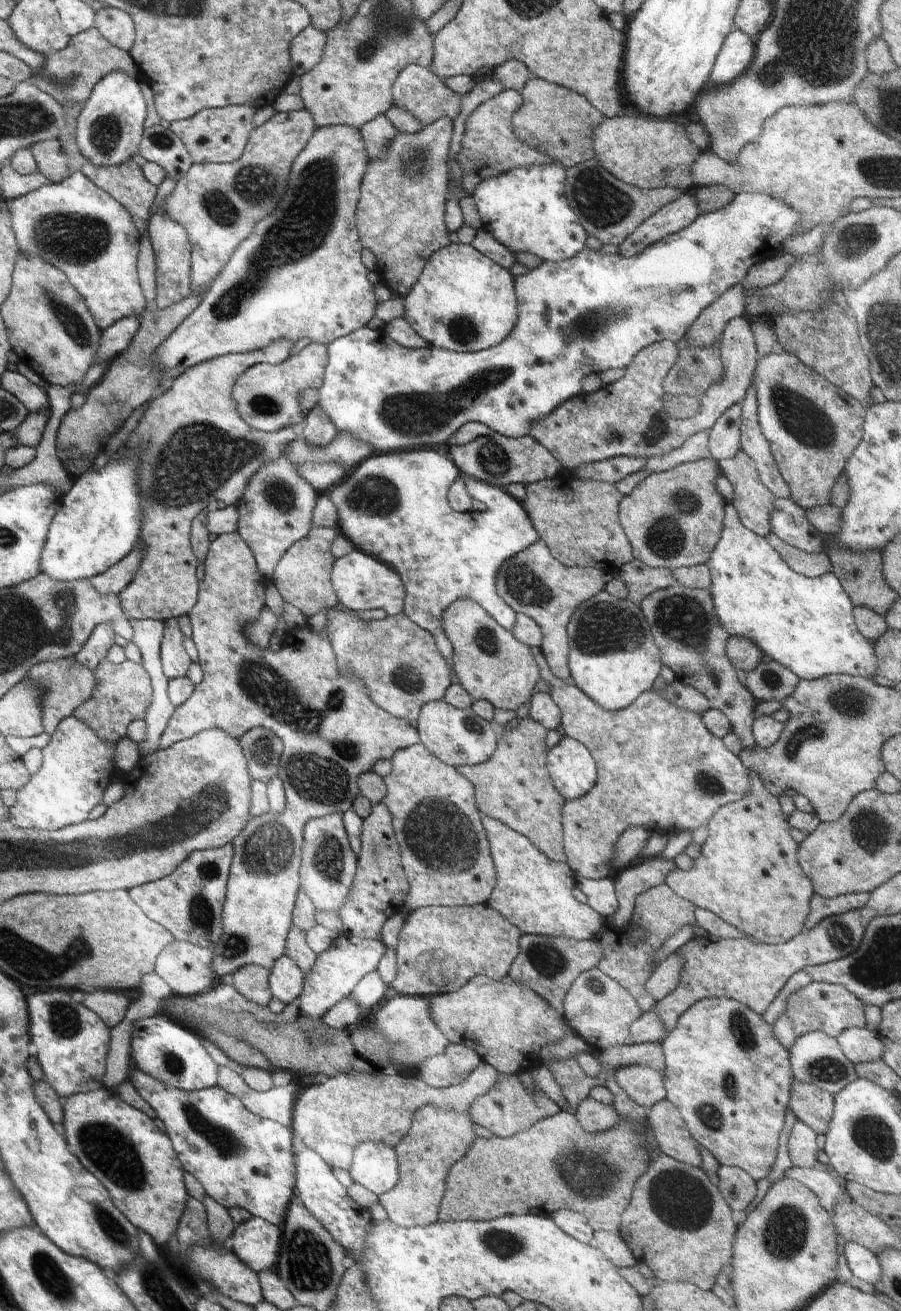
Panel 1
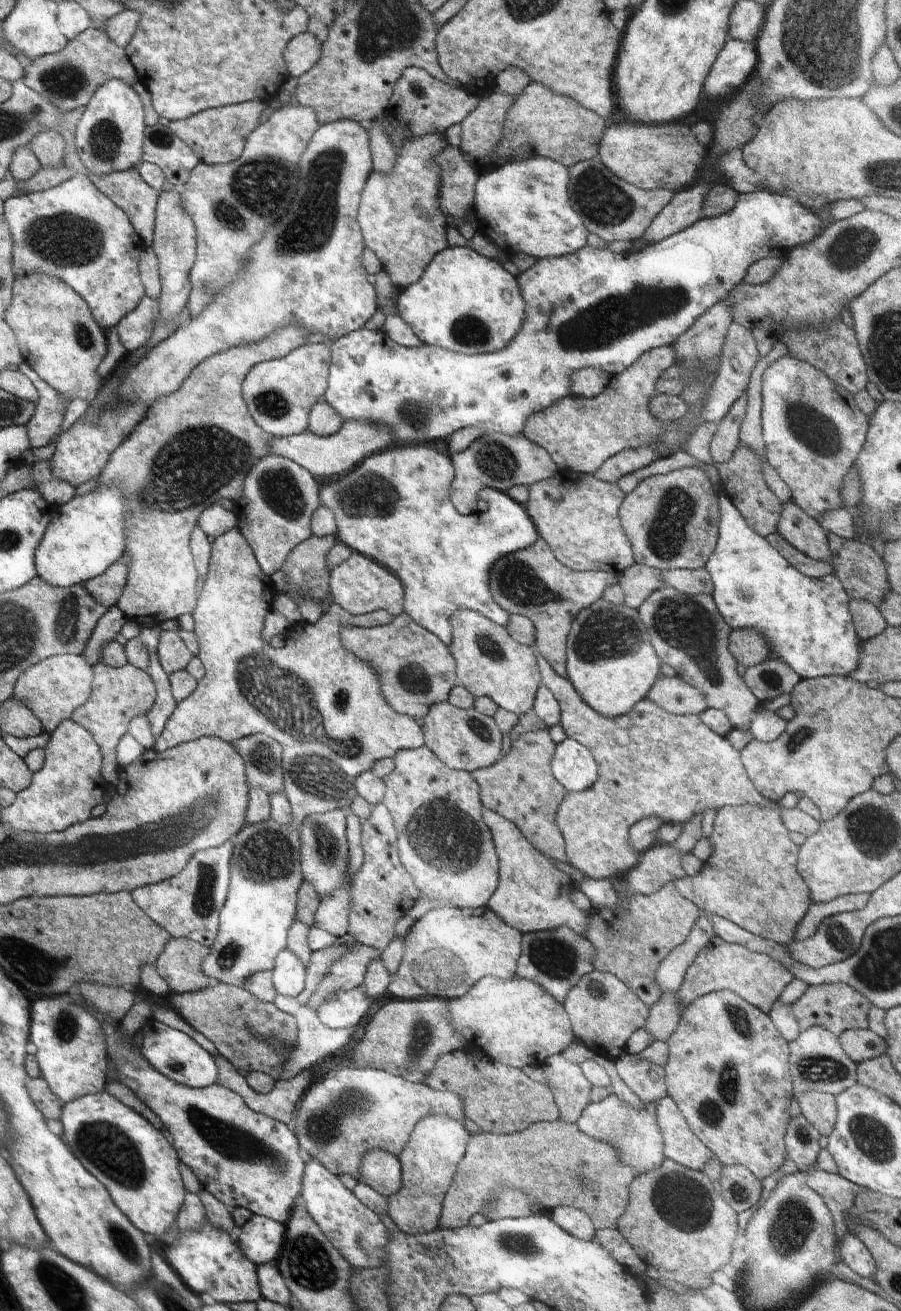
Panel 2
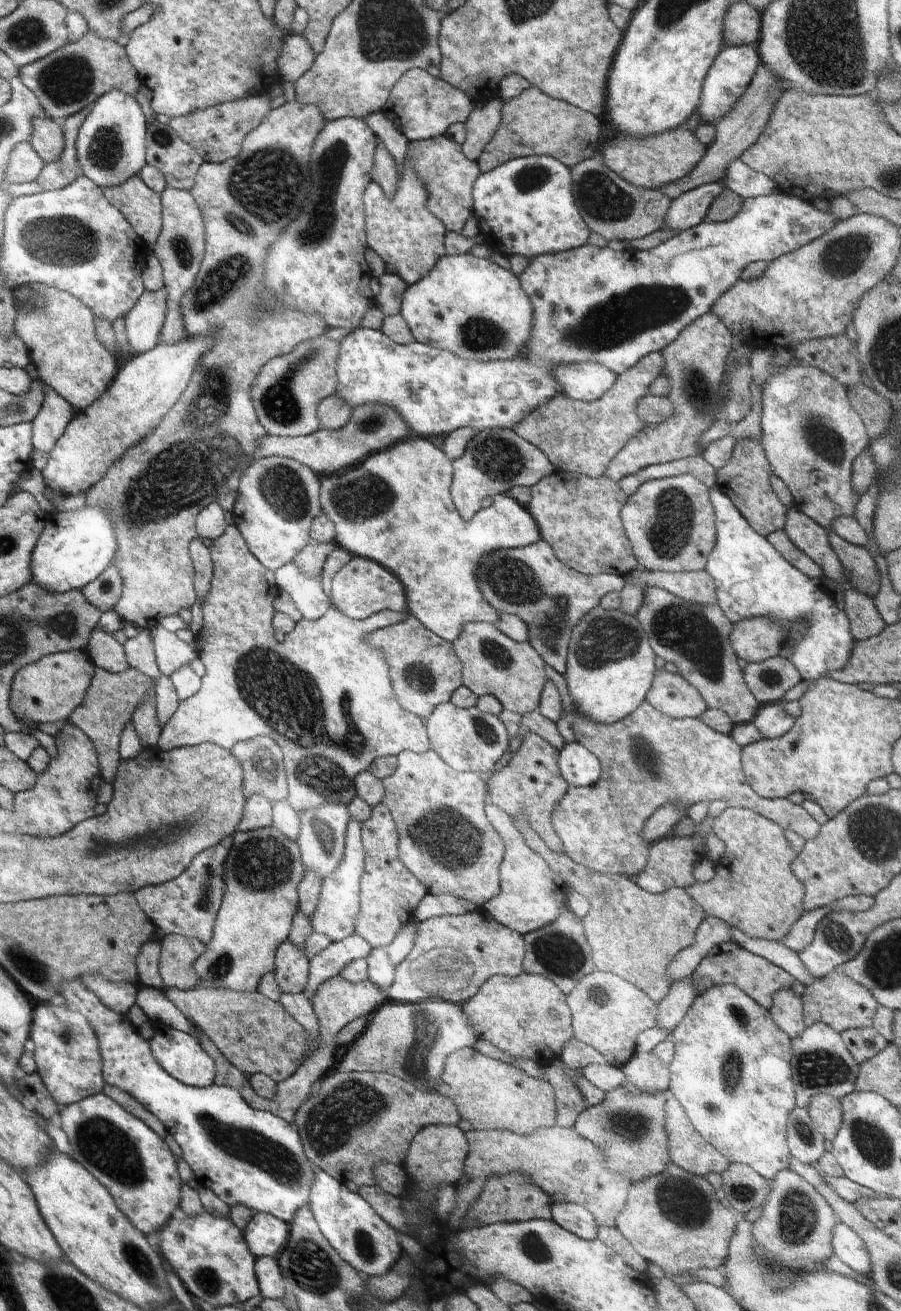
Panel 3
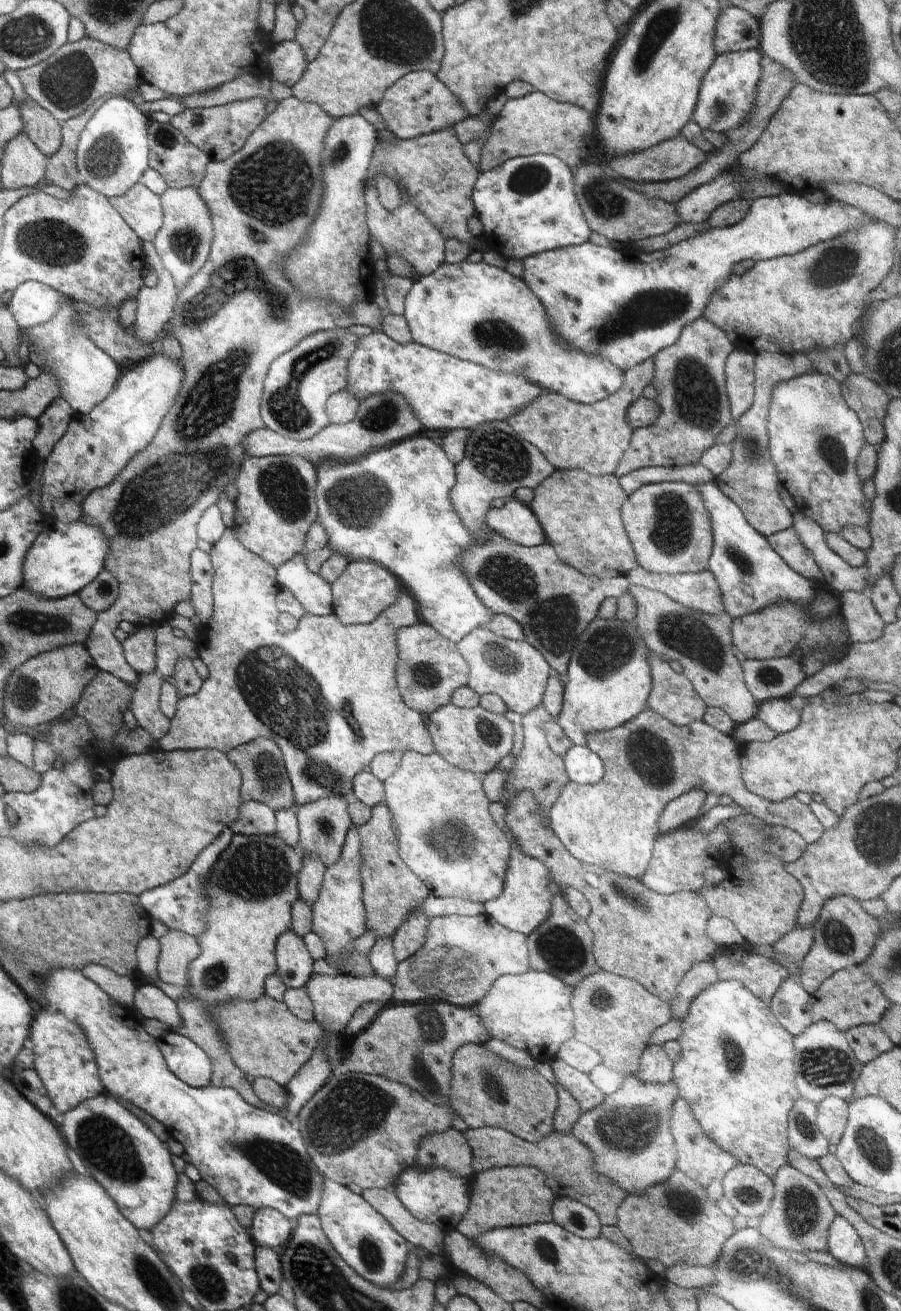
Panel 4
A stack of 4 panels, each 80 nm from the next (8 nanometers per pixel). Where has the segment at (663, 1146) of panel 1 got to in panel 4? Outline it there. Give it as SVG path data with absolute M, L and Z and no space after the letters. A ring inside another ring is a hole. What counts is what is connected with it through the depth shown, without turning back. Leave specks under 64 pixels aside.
M678 1098L673 1104L671 1133L673 1134L677 1150L677 1169L686 1174L688 1178L700 1183L703 1187L708 1188L712 1181L722 1182L730 1169L742 1164L733 1154L720 1148L720 1146L704 1132L704 1129L696 1120L689 1104L684 1099Z

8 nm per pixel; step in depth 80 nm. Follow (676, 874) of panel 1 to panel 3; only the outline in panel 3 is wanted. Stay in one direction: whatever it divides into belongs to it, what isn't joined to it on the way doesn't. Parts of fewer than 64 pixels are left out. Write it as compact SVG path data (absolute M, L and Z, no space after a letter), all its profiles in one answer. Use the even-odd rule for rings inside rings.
M728 807L717 816L713 834L726 845L724 856L715 863L716 876L709 882L696 882L687 887L687 893L705 910L706 916L712 915L725 920L750 938L781 942L790 932L791 926L804 914L805 897L804 885L790 870L791 862L798 853L788 844L783 828L750 809Z

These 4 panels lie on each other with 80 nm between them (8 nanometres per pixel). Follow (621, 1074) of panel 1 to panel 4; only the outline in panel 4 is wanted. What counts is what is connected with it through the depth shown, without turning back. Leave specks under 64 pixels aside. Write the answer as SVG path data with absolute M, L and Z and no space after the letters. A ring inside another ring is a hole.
M650 1045L644 1051L636 1076L647 1083L664 1084L673 1080L674 1065L662 1045Z

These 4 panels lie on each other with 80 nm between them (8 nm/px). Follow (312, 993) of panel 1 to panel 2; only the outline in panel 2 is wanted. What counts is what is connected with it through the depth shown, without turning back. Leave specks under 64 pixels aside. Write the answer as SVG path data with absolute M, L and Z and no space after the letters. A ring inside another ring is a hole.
M359 944L357 949L349 951L331 966L331 972L320 982L313 997L306 1005L315 1012L315 1008L318 1008L318 1005L332 991L362 987L368 964L380 956L379 950Z

